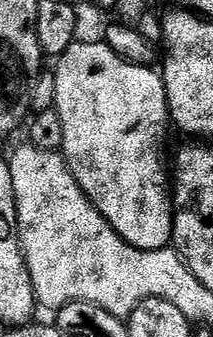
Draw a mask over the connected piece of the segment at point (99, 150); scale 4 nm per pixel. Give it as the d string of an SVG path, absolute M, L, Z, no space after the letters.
M73 41L71 46L65 48L63 54L59 55L60 62L54 67L56 76L56 104L54 109L58 116L62 116L62 132L64 133L64 159L72 169L72 174L78 180L78 184L84 189L96 207L98 207L104 218L112 225L112 229L118 231L124 239L134 248L139 250L167 250L174 238L174 198L170 193L170 166L164 163L164 141L168 138L168 126L170 127L170 111L168 108L168 90L164 87L164 79L159 73L155 74L152 66L136 66L120 58L108 47L107 41L96 44L80 43Z

